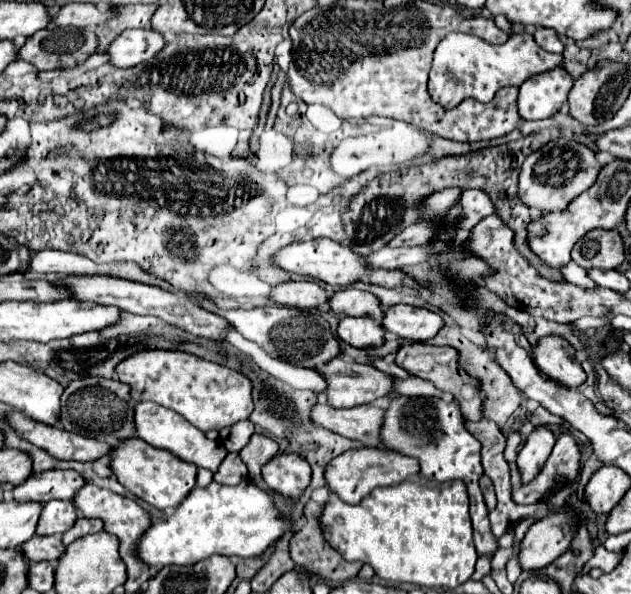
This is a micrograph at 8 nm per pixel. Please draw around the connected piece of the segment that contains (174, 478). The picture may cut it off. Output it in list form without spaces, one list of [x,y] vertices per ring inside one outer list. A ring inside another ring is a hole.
[[[129,439],[119,443],[113,453],[113,473],[117,475],[119,483],[131,491],[135,497],[147,501],[149,505],[161,509],[161,511],[173,511],[177,505],[183,503],[183,499],[189,495],[191,489],[195,489],[195,477],[197,477],[197,467],[193,463],[185,463],[173,453],[165,449],[157,449],[141,439]]]

